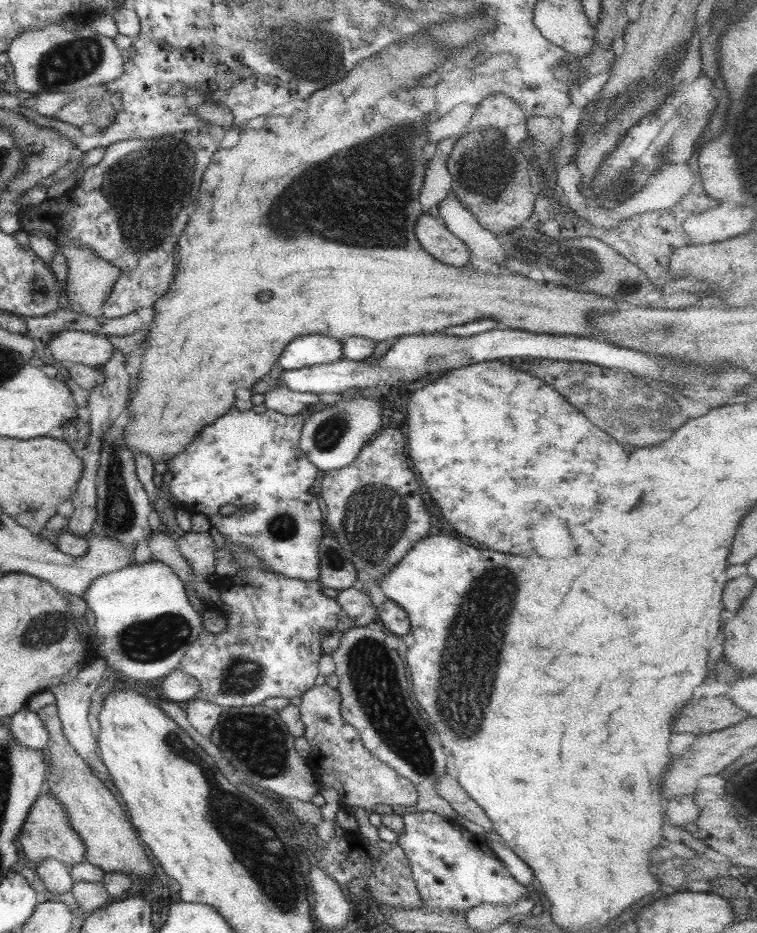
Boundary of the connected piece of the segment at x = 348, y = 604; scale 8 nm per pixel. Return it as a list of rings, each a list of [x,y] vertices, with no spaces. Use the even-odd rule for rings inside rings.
[[[353,587],[340,590],[334,600],[345,616],[353,621],[353,627],[365,627],[376,619],[376,608],[361,590]]]

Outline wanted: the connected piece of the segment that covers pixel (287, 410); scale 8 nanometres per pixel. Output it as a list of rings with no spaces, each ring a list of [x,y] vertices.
[[[277,386],[269,392],[265,392],[263,400],[263,405],[266,409],[285,416],[295,416],[303,413],[317,403],[319,403],[317,395],[293,392],[283,386]]]

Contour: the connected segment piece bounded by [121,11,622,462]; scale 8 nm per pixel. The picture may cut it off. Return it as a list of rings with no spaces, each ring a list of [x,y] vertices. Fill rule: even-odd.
[[[477,11],[466,17],[457,17],[445,21],[443,24],[432,26],[427,34],[431,38],[439,40],[439,42],[423,44],[423,40],[421,40],[421,44],[415,44],[415,38],[411,40],[411,37],[407,37],[402,42],[391,44],[387,50],[381,50],[379,54],[359,62],[355,68],[347,72],[347,76],[344,76],[335,84],[330,84],[325,88],[321,88],[321,90],[312,92],[307,98],[306,110],[294,110],[291,115],[275,115],[273,117],[267,115],[262,128],[259,128],[259,130],[241,129],[240,141],[233,148],[218,149],[211,156],[211,163],[207,165],[207,169],[200,180],[199,197],[197,197],[199,200],[193,200],[195,202],[195,212],[192,212],[189,216],[189,222],[179,235],[176,244],[178,246],[176,252],[179,255],[177,258],[179,264],[175,268],[174,279],[167,292],[159,300],[156,300],[151,308],[154,311],[152,329],[148,333],[150,339],[145,339],[145,342],[148,341],[149,347],[143,351],[144,354],[140,359],[134,358],[139,361],[140,365],[138,373],[134,375],[135,381],[130,387],[130,399],[127,401],[127,407],[125,407],[129,421],[121,422],[124,430],[124,438],[122,439],[132,454],[145,453],[152,459],[159,458],[164,462],[175,453],[182,451],[193,440],[197,432],[211,424],[211,422],[215,422],[217,418],[234,407],[233,390],[236,388],[252,389],[260,377],[266,375],[277,362],[282,348],[298,336],[320,334],[339,341],[346,337],[356,336],[368,338],[373,342],[385,342],[385,340],[396,340],[405,335],[431,335],[441,332],[444,328],[459,326],[479,319],[493,319],[498,324],[502,323],[509,329],[513,328],[519,331],[546,335],[589,337],[598,334],[588,324],[588,318],[591,315],[603,311],[615,311],[622,307],[622,305],[618,306],[613,300],[592,292],[581,293],[564,286],[547,283],[537,284],[523,272],[510,274],[490,272],[480,268],[474,270],[472,268],[451,267],[434,260],[418,243],[414,228],[417,217],[422,214],[418,199],[424,181],[425,167],[427,166],[425,158],[423,158],[423,152],[421,152],[423,144],[427,144],[427,140],[423,140],[423,136],[427,136],[427,132],[423,132],[423,116],[425,114],[419,112],[415,108],[415,104],[403,102],[395,96],[399,92],[411,90],[417,82],[421,82],[437,66],[441,66],[443,60],[449,60],[451,52],[459,50],[460,47],[472,42],[478,34],[493,30],[494,26],[496,24],[493,16],[483,11]],[[409,156],[421,168],[409,168]],[[259,292],[269,292],[269,296],[267,298],[257,296]]]

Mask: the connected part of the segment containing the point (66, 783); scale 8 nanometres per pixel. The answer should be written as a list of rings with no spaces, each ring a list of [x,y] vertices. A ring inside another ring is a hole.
[[[46,705],[37,711],[39,718],[47,729],[47,745],[44,751],[46,763],[49,766],[48,777],[45,780],[47,793],[64,806],[71,828],[83,841],[86,853],[84,860],[105,872],[120,872],[149,880],[153,876],[153,867],[145,855],[143,846],[137,841],[135,829],[127,821],[127,816],[119,807],[117,801],[102,778],[87,766],[86,762],[74,752],[73,746],[67,743],[56,706]]]

